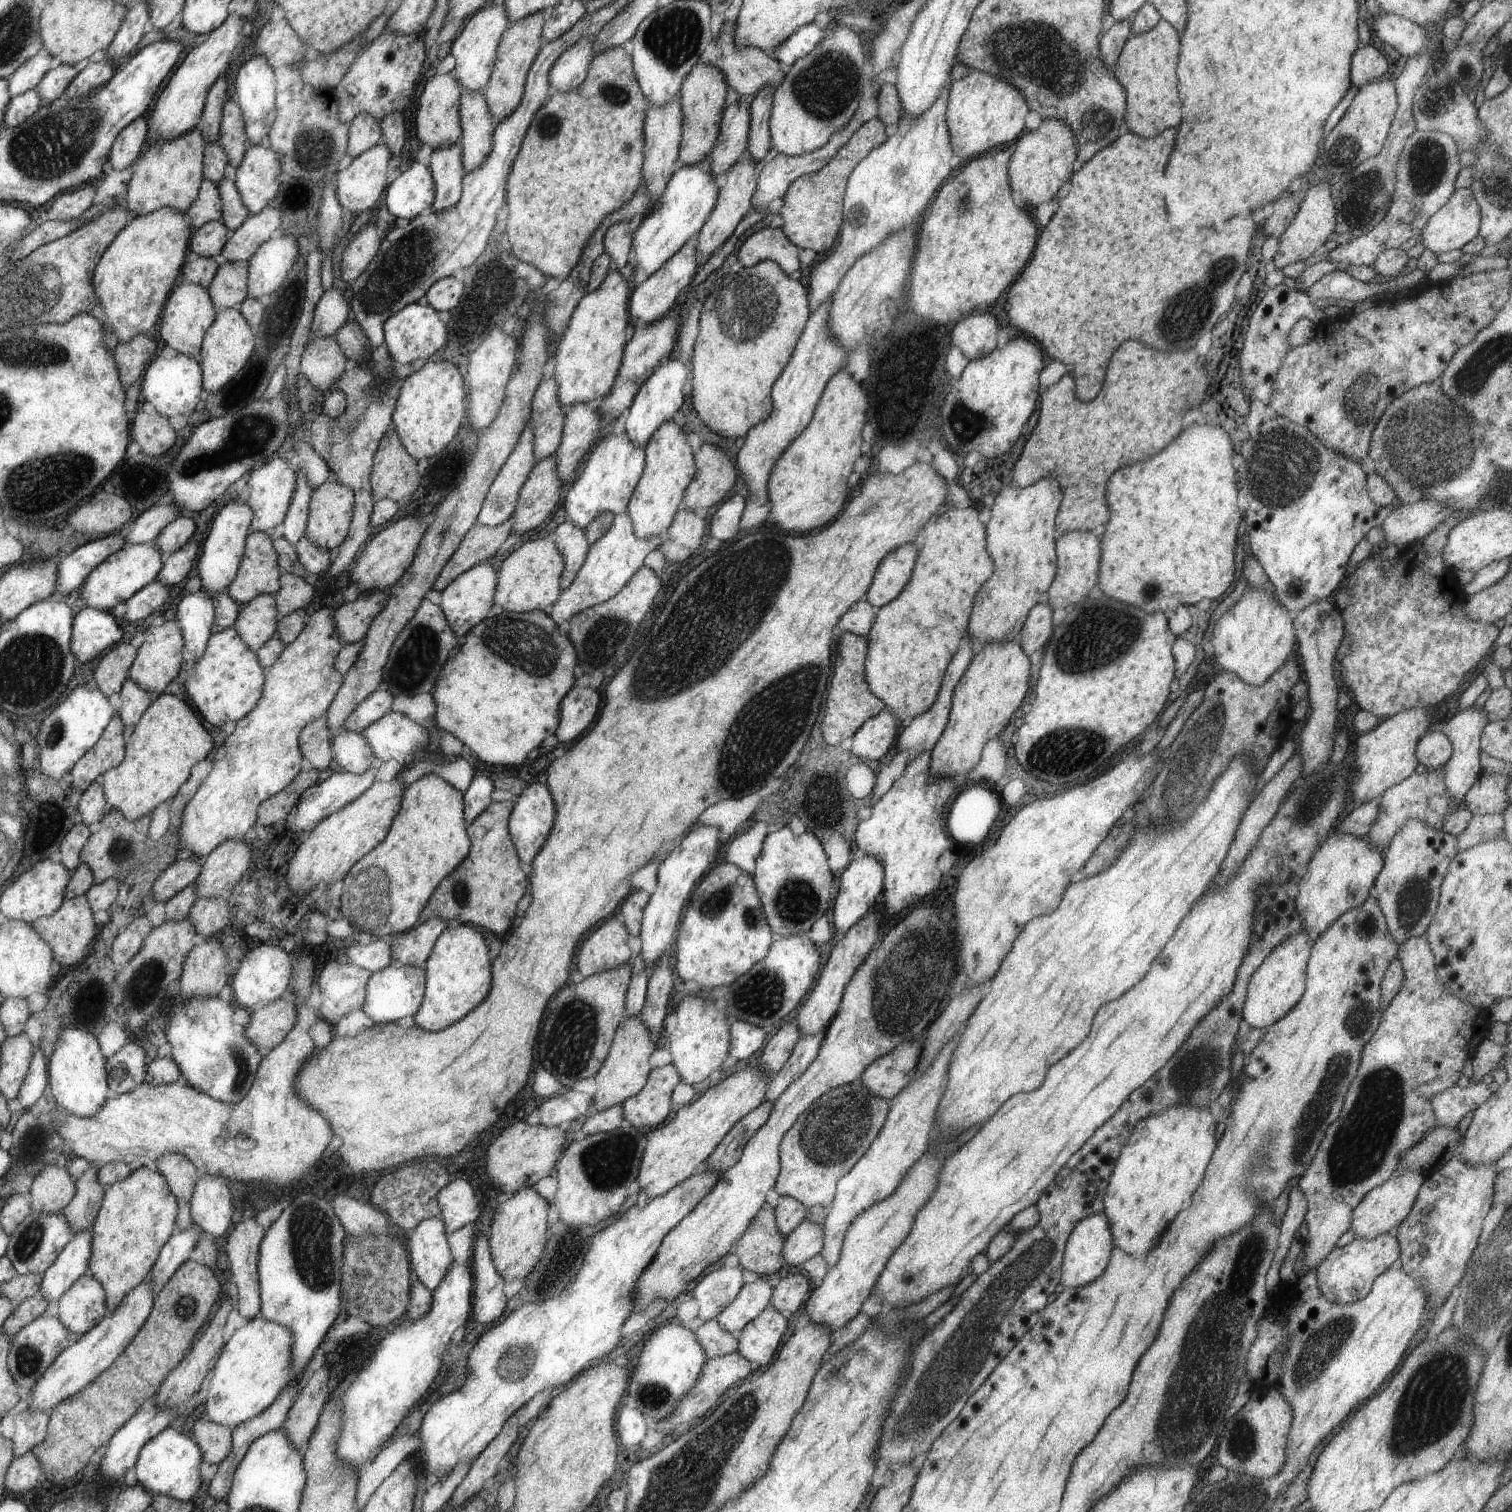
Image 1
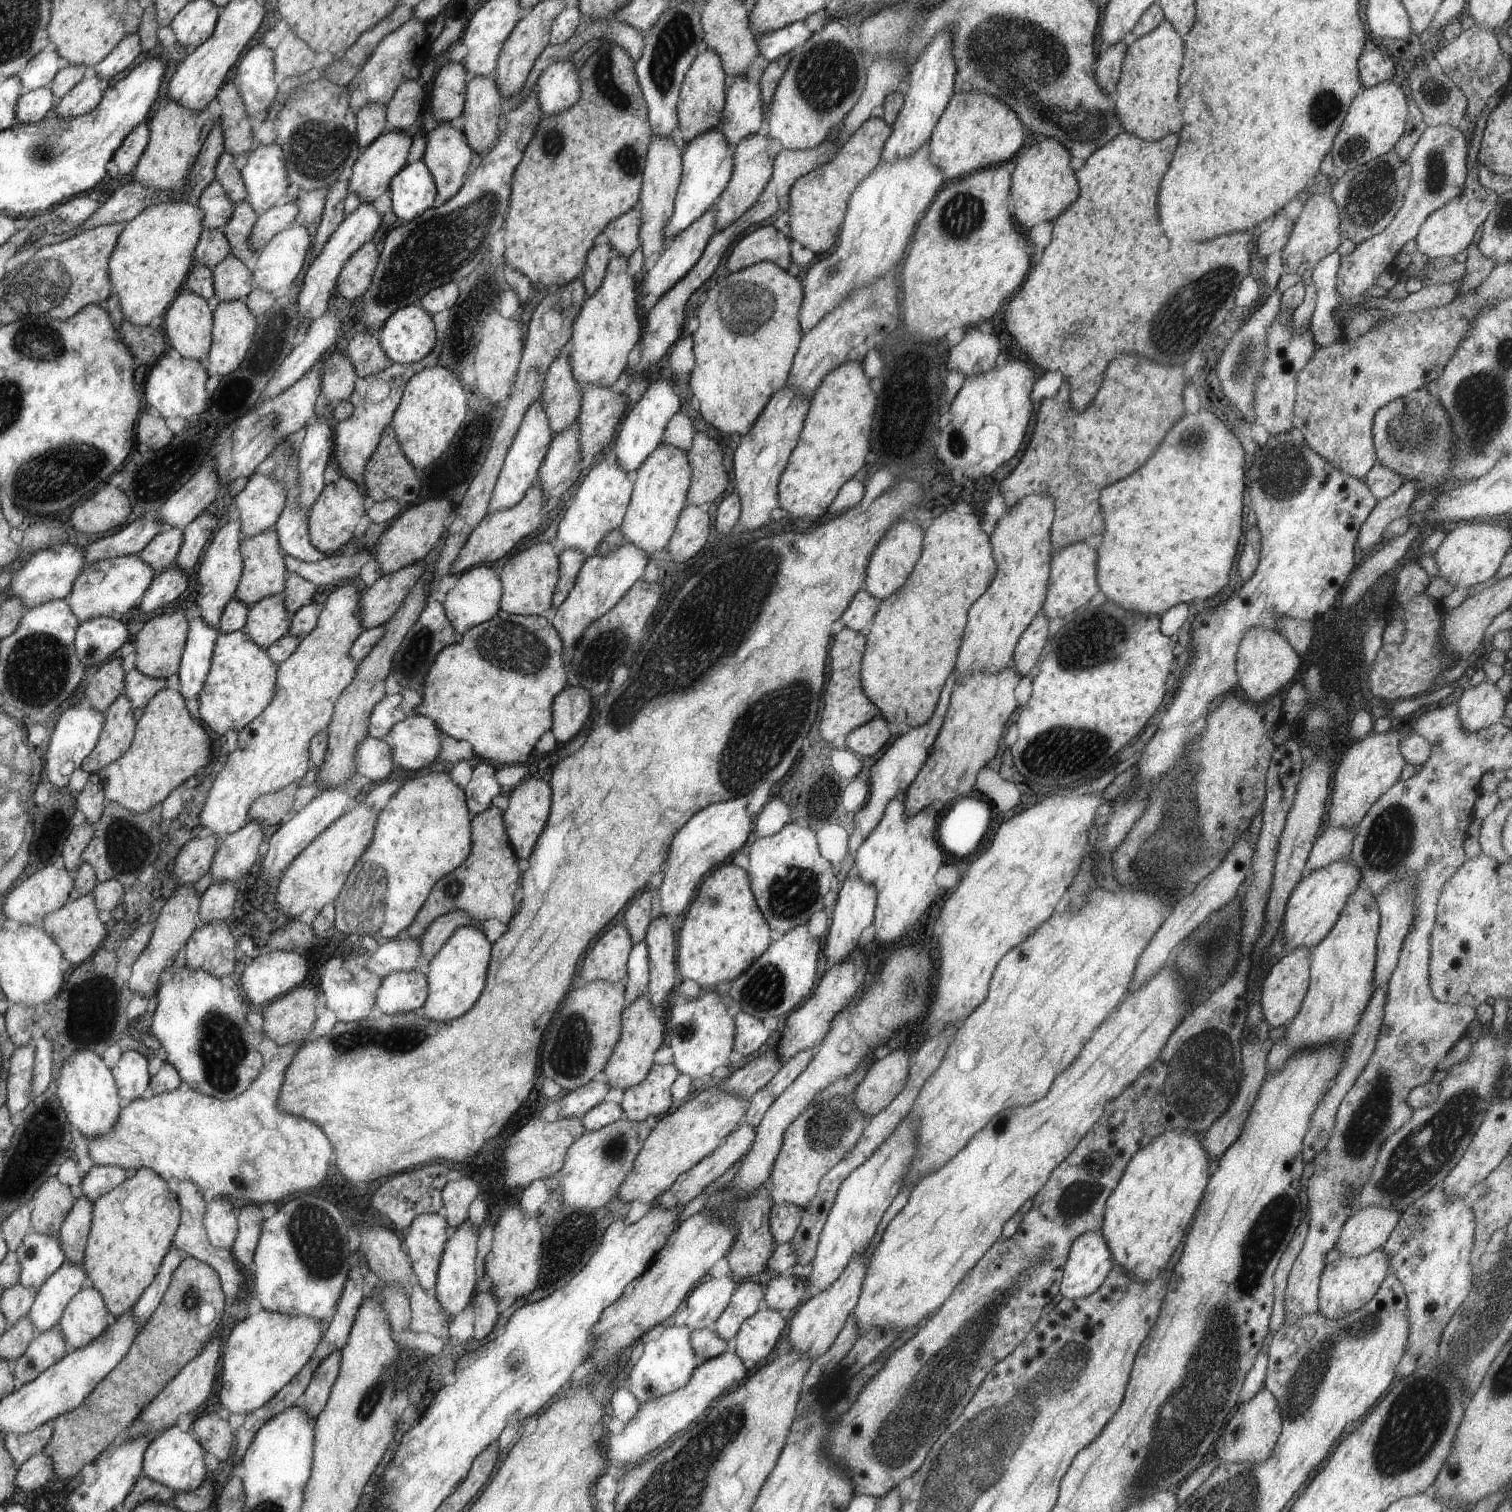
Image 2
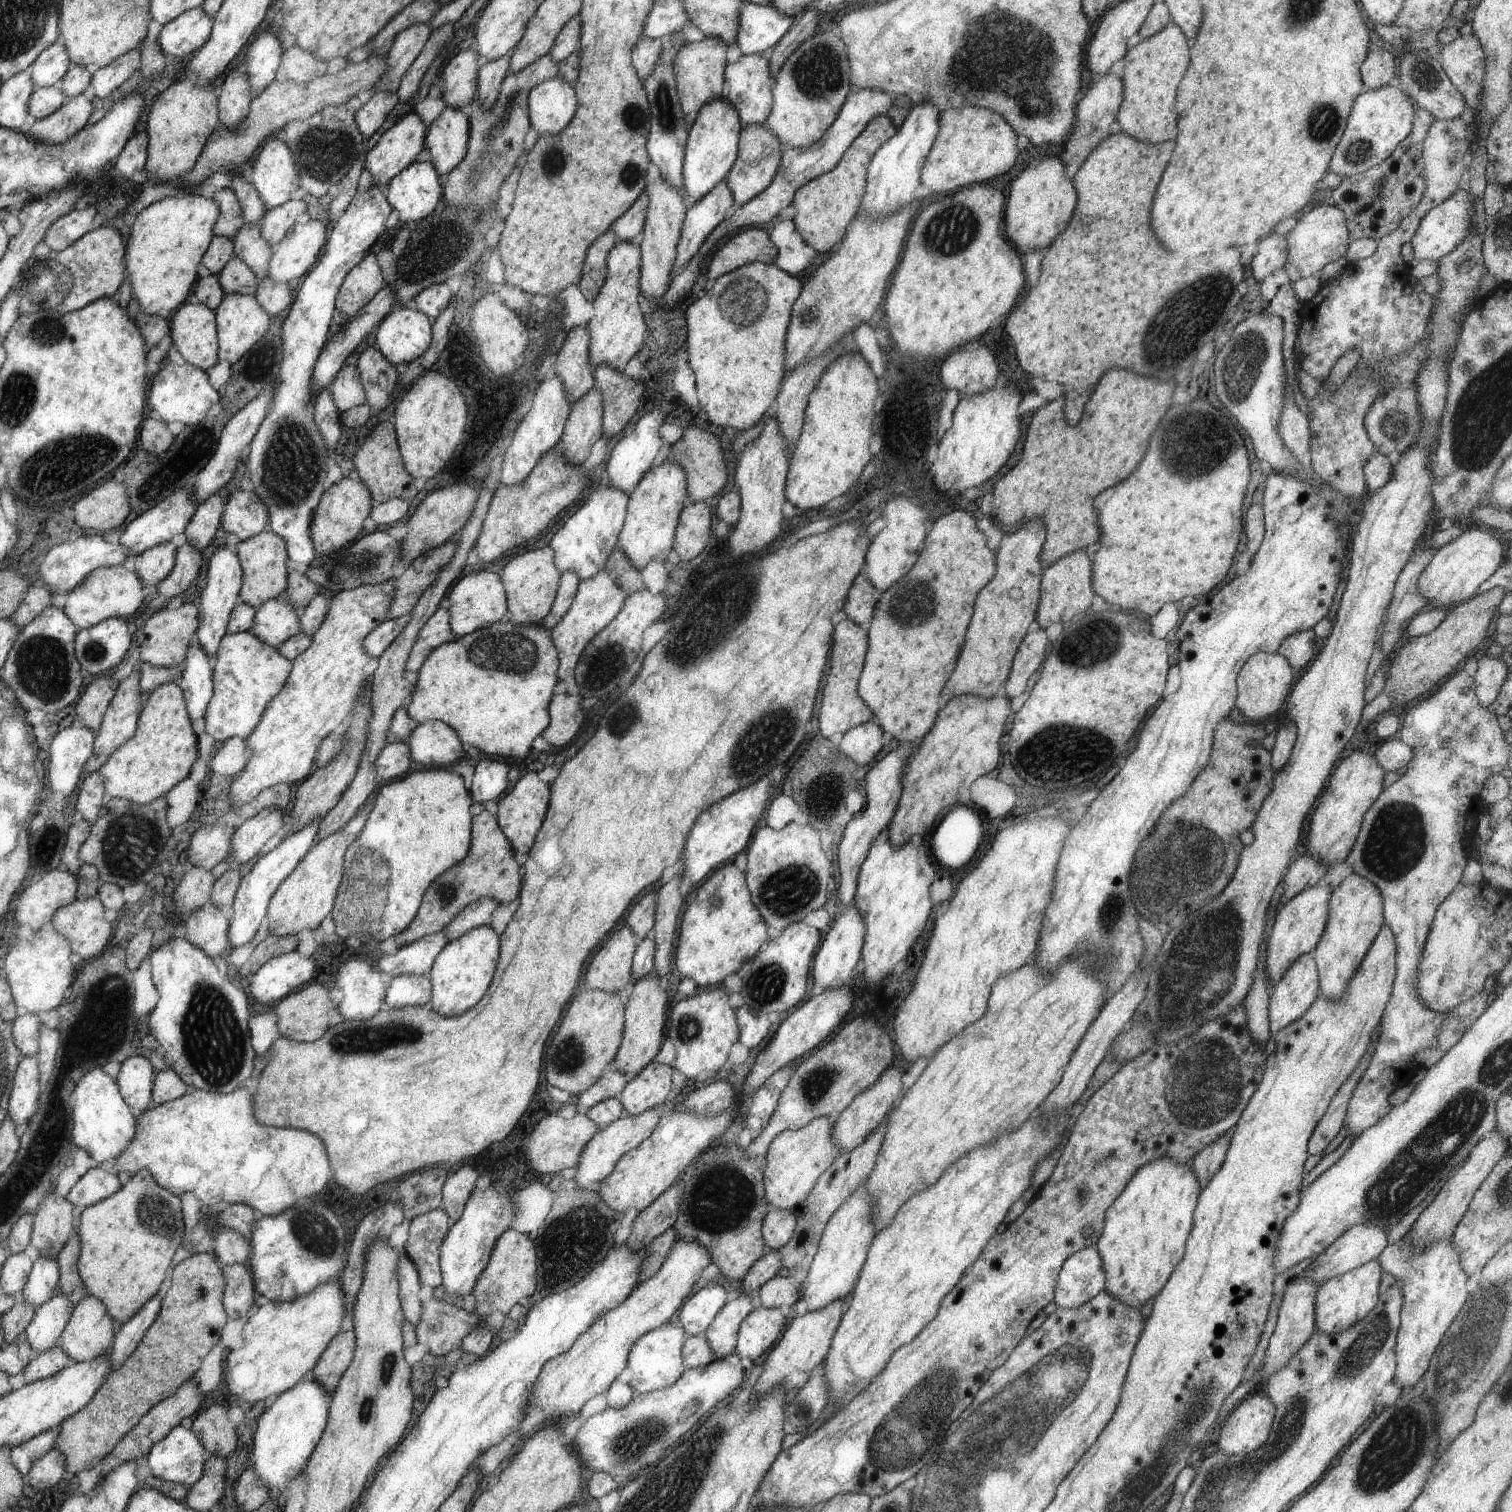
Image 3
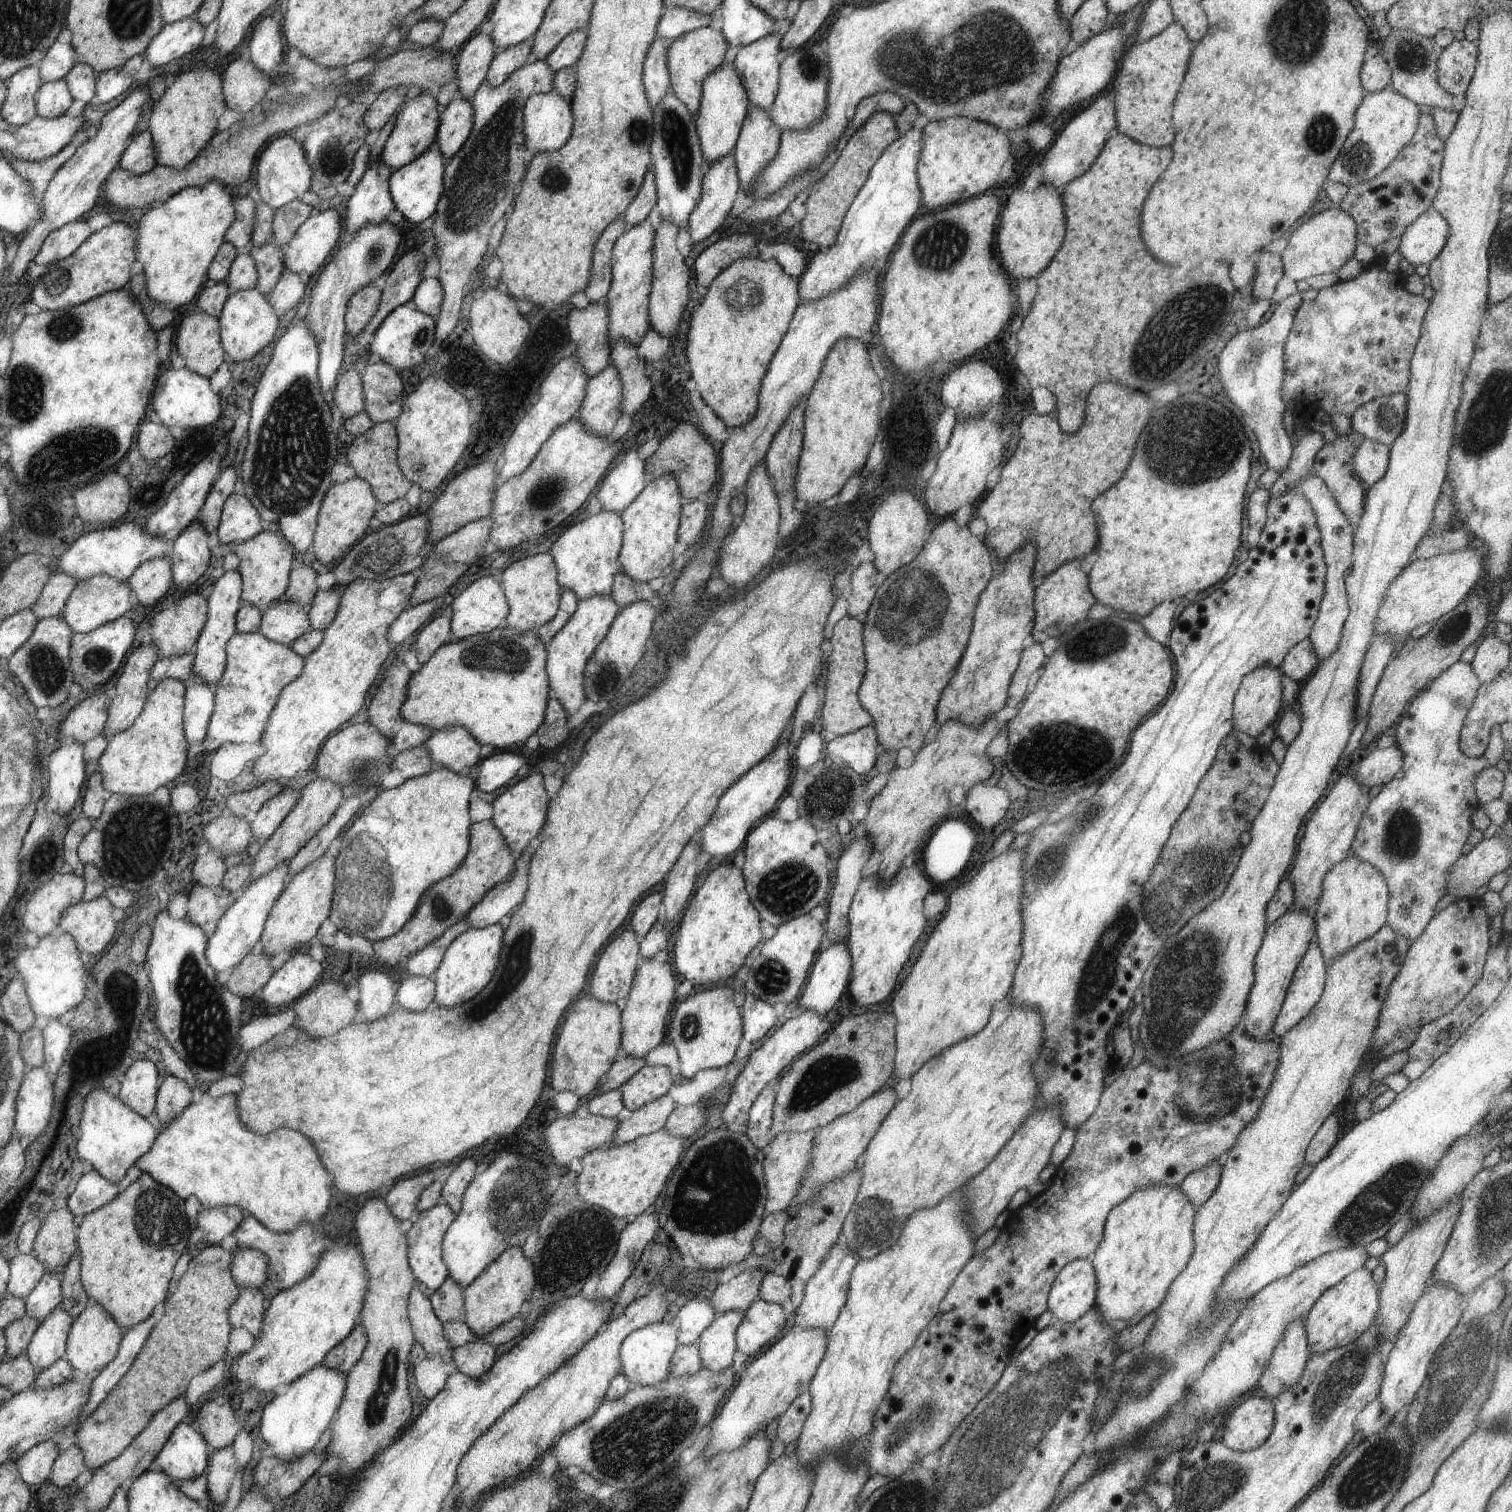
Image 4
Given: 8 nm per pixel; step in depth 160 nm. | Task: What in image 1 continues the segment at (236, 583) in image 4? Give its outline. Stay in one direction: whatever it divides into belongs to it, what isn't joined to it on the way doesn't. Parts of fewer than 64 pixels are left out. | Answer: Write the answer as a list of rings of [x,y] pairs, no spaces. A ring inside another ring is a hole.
[[[230,499],[229,502],[221,505],[217,513],[210,533],[204,545],[201,546],[202,554],[197,562],[202,589],[210,592],[210,596],[214,597],[227,590],[237,579],[237,573],[240,571],[241,561],[245,555],[245,544],[253,523],[254,510],[248,503]]]

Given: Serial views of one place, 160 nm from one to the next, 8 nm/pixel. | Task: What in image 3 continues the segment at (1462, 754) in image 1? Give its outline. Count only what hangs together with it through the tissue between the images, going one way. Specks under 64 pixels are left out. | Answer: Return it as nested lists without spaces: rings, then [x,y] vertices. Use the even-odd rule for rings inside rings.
[[[1482,655],[1476,661],[1478,669],[1473,676],[1475,691],[1478,695],[1479,703],[1484,708],[1487,708],[1498,696],[1498,693],[1504,689],[1504,684],[1507,680],[1506,676],[1510,670],[1501,657]]]

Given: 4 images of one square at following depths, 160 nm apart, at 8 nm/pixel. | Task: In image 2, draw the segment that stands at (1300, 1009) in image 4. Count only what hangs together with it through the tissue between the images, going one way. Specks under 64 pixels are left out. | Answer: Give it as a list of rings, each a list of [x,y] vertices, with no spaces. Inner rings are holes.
[[[1296,947],[1283,957],[1267,972],[1261,988],[1261,1007],[1263,1015],[1272,1027],[1287,1025],[1301,1009],[1305,994],[1310,986],[1310,957],[1313,949]]]

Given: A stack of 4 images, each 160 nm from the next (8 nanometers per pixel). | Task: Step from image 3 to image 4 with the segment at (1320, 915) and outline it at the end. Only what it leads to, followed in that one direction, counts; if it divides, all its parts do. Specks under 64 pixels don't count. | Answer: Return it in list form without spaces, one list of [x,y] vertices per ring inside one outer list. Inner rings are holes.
[[[1292,908],[1292,910],[1288,911],[1285,915],[1278,917],[1278,920],[1276,920],[1274,924],[1268,925],[1265,930],[1262,944],[1254,959],[1255,979],[1245,1006],[1245,1032],[1256,1040],[1266,1041],[1268,1034],[1273,1031],[1276,1017],[1280,1012],[1287,993],[1287,988],[1290,986],[1295,970],[1298,968],[1298,964],[1300,964],[1304,954],[1306,954],[1307,948],[1312,940],[1311,933],[1314,924],[1316,925],[1316,917],[1312,920],[1307,912],[1305,909]]]

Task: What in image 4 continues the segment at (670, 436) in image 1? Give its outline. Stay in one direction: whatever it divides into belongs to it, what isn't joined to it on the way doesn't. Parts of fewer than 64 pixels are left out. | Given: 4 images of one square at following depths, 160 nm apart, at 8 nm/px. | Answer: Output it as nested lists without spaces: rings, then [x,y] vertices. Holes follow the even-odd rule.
[[[662,475],[660,478],[649,480],[645,490],[637,496],[632,504],[621,512],[623,522],[623,543],[619,552],[619,563],[624,574],[632,577],[632,580],[649,583],[664,574],[666,568],[675,561],[680,530],[678,522],[681,522],[681,508],[684,506],[684,498],[681,495],[678,480],[674,475]]]

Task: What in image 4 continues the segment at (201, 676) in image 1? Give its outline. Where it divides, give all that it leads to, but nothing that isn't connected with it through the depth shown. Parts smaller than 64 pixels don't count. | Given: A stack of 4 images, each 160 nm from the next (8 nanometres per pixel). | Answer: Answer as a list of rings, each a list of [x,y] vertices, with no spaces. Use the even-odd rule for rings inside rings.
[[[237,632],[227,642],[226,652],[225,674],[215,685],[216,710],[210,719],[205,738],[207,753],[226,743],[241,745],[260,742],[281,692],[305,668],[305,657],[296,654],[291,645],[270,640],[262,636],[261,632]]]

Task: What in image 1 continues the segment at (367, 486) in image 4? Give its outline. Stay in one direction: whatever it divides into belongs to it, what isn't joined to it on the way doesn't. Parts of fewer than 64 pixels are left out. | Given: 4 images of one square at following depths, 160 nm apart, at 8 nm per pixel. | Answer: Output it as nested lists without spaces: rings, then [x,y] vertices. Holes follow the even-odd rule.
[[[326,480],[319,488],[314,489],[310,496],[308,527],[305,529],[304,538],[322,549],[336,551],[336,546],[340,546],[348,539],[348,526],[352,526],[355,507],[356,494],[352,488],[337,480]]]

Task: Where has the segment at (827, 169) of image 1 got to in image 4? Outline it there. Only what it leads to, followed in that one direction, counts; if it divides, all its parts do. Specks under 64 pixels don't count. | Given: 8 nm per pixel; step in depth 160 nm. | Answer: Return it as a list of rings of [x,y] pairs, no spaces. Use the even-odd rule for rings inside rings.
[[[907,103],[896,118],[887,112],[875,112],[858,130],[846,138],[845,146],[834,166],[817,185],[814,184],[811,195],[805,202],[806,215],[798,224],[802,239],[824,247],[831,247],[836,242],[844,215],[862,185],[868,180],[870,169],[890,144],[899,136],[910,132],[910,129],[914,129],[918,114],[918,107],[914,103]]]

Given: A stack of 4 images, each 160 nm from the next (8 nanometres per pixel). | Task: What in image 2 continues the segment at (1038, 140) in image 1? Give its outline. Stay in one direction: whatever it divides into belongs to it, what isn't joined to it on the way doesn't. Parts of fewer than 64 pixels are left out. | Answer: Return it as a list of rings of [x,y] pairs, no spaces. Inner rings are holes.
[[[1046,137],[1020,153],[1020,158],[1014,158],[1017,165],[1011,175],[1010,192],[1015,200],[1014,218],[1027,234],[1040,223],[1056,220],[1078,198],[1080,190],[1075,172],[1068,165],[1072,156],[1060,141]]]

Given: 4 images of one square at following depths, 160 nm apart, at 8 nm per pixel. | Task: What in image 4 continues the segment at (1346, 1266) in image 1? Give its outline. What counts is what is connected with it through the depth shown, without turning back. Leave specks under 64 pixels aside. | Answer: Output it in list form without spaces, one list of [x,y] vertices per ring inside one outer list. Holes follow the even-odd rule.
[[[1358,1269],[1345,1276],[1338,1284],[1332,1285],[1314,1303],[1314,1306],[1307,1314],[1305,1329],[1307,1332],[1308,1344],[1312,1354],[1322,1355],[1336,1347],[1343,1347],[1352,1344],[1362,1333],[1370,1331],[1375,1326],[1376,1313],[1379,1309],[1379,1286],[1373,1279],[1371,1271]]]

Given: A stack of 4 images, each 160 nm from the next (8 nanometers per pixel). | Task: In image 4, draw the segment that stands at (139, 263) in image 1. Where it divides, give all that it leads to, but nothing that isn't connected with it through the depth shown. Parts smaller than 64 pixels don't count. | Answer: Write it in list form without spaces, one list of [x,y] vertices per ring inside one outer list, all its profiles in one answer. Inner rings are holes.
[[[212,181],[199,187],[183,188],[178,194],[171,196],[162,206],[152,207],[140,220],[137,242],[137,257],[143,264],[143,273],[148,294],[156,301],[171,306],[184,306],[192,302],[205,288],[209,279],[209,268],[216,259],[217,252],[224,244],[225,234],[237,220],[235,199],[228,187],[218,181]]]

